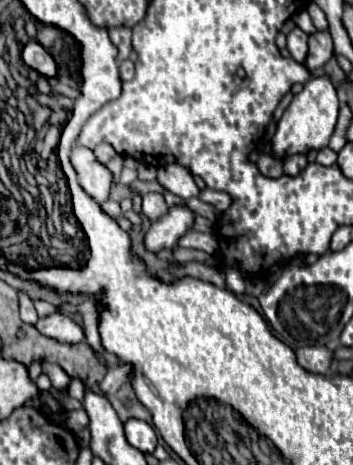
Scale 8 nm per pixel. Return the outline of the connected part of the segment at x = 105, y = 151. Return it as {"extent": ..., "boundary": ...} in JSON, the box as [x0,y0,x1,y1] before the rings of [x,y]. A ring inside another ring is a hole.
{"extent":[94,142,116,164],"boundary":[[[100,142],[100,144],[94,148],[94,154],[96,154],[96,158],[98,158],[102,164],[108,164],[108,160],[110,160],[116,152],[114,152],[114,148],[112,148],[110,144]]]}

